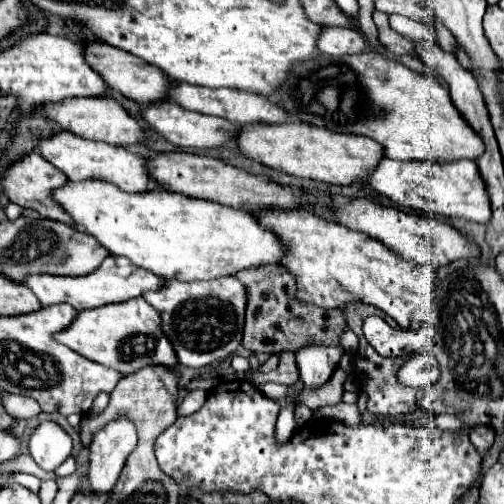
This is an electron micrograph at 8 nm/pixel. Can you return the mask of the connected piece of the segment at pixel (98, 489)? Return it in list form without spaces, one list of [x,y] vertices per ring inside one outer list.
[[[114,419],[102,431],[94,435],[88,457],[88,491],[94,495],[106,495],[114,487],[126,457],[134,451],[138,441],[132,421]]]

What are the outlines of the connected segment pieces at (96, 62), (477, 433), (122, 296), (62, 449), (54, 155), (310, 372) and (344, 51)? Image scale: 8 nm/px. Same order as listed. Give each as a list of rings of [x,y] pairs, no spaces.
[[[88,43],[86,45],[86,61],[98,69],[98,73],[106,79],[106,83],[114,89],[120,91],[124,97],[146,105],[146,101],[166,101],[170,99],[170,85],[172,79],[168,79],[166,73],[162,73],[158,67],[148,65],[146,61],[138,59],[132,53],[126,53],[122,49],[116,49],[106,43]]]
[[[474,425],[468,429],[468,433],[470,433],[470,441],[478,449],[478,453],[482,453],[482,459],[484,459],[484,455],[488,453],[488,449],[492,447],[494,437],[496,437],[494,429],[490,429],[488,425]]]
[[[108,255],[94,273],[82,275],[82,277],[52,277],[52,275],[36,277],[34,275],[34,277],[26,279],[26,287],[30,287],[34,291],[34,295],[40,299],[40,303],[44,307],[54,305],[54,303],[70,303],[78,311],[138,299],[138,297],[142,297],[142,293],[160,289],[162,285],[164,285],[164,281],[158,275],[154,275],[142,267],[136,267],[126,257],[116,257],[116,255]]]
[[[44,421],[30,437],[30,455],[44,469],[54,471],[66,457],[72,455],[70,435],[54,421]]]
[[[62,131],[56,133],[50,139],[42,139],[38,143],[40,155],[50,161],[54,167],[58,167],[70,181],[86,181],[86,179],[100,179],[116,185],[118,189],[126,193],[144,193],[144,191],[156,191],[160,189],[160,183],[148,177],[146,159],[140,155],[130,153],[124,147],[112,147],[108,143],[100,141],[88,141],[82,137],[74,137],[74,133]]]
[[[304,347],[296,353],[300,379],[306,389],[322,387],[338,367],[340,357],[344,355],[342,347]]]
[[[324,27],[318,37],[318,49],[326,55],[358,55],[366,51],[366,41],[356,29]]]

